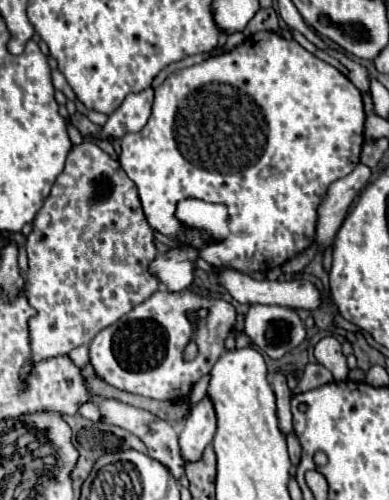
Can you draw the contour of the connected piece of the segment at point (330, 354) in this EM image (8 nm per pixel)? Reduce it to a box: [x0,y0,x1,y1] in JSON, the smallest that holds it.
[313,337,349,381]

